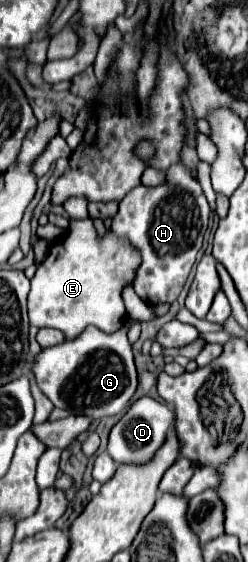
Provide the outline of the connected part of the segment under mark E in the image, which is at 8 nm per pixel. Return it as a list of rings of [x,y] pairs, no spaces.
[[[90,217],[70,219],[66,235],[50,245],[48,257],[38,265],[36,275],[30,281],[30,323],[36,327],[60,329],[66,339],[74,339],[88,325],[96,325],[100,331],[114,333],[122,327],[126,315],[122,289],[132,285],[140,263],[142,259],[138,249],[126,237],[116,235],[110,229],[106,229],[106,233],[100,237]]]

